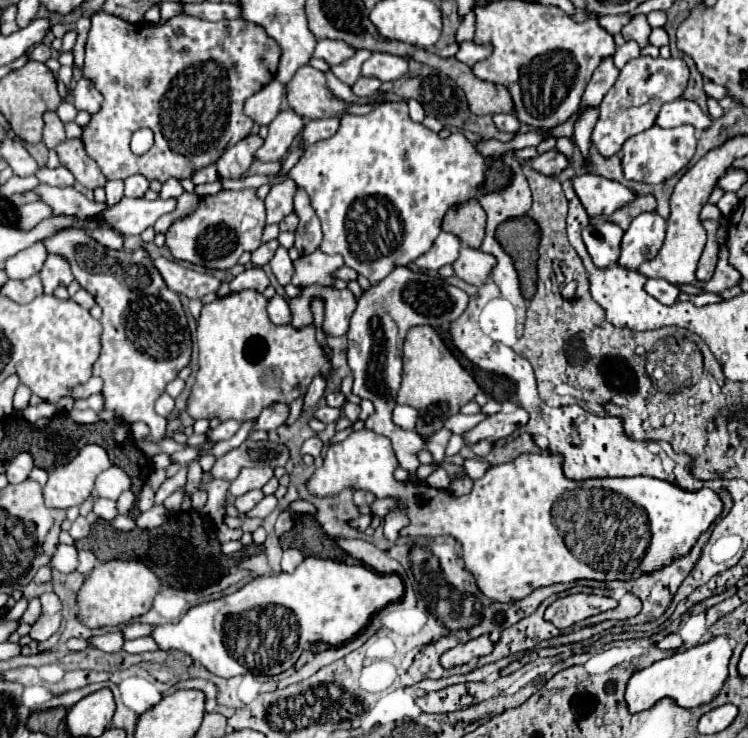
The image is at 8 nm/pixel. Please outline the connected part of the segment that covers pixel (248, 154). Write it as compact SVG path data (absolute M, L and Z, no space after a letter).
M248 135L246 139L238 141L234 147L226 149L224 155L216 163L220 177L240 179L250 169L250 165L256 161L254 155L262 143L264 143L264 139L260 135Z

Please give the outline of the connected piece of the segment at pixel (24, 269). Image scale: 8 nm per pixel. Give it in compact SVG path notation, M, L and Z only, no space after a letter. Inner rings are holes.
M38 241L32 247L10 257L6 261L6 273L10 279L28 279L28 277L40 273L46 257L48 257L48 249L42 241Z

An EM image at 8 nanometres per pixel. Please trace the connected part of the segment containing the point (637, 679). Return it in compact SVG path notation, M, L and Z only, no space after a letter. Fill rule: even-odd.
M714 637L708 643L696 645L688 651L680 651L672 657L666 657L638 673L634 673L628 681L626 703L630 713L640 713L644 709L654 707L660 699L672 699L678 707L696 709L700 705L710 703L722 689L728 677L728 661L732 657L732 645L728 637Z

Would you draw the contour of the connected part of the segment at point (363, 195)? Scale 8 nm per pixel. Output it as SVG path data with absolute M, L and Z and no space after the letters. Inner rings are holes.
M388 101L380 103L368 115L344 113L336 135L308 145L285 179L294 179L296 185L308 193L312 209L322 223L324 239L320 249L328 255L340 253L348 267L364 275L370 283L376 283L396 265L408 265L430 249L442 231L444 213L452 205L476 195L478 185L484 181L484 171L486 161L462 133L442 139L438 133L410 119L406 101Z

